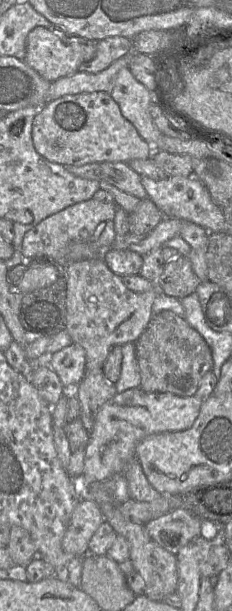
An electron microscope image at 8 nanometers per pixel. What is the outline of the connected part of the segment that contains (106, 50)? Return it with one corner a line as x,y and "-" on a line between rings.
121,36
107,37
97,41
96,54
90,61
83,62
78,71
87,73
99,73
110,66
111,63
131,54
132,39

